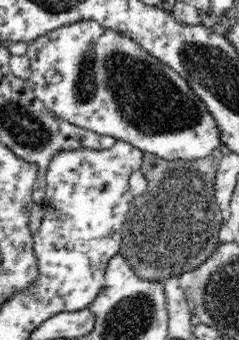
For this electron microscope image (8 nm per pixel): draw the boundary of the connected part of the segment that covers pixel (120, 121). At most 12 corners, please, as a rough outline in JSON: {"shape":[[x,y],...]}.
{"shape":[[85,19],[28,43],[57,117],[168,161],[221,148],[179,73]]}

